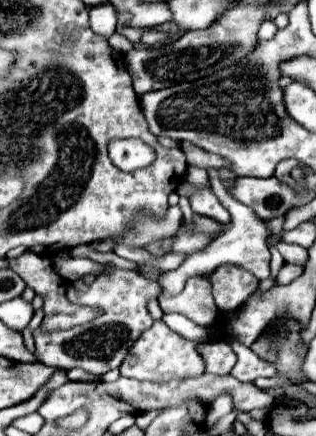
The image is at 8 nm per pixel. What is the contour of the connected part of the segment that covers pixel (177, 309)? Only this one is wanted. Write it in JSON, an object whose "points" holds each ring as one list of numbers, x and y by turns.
{"points":[[189,277,179,295,165,295,161,291,157,299,163,313,181,313,197,325,211,325,219,315,211,295,209,279,201,281,199,277]]}

